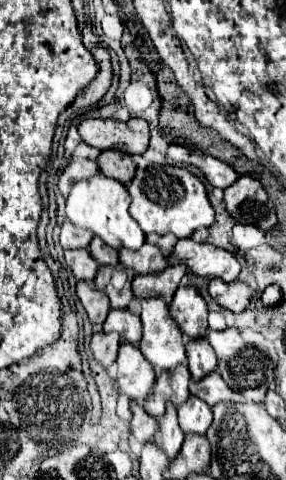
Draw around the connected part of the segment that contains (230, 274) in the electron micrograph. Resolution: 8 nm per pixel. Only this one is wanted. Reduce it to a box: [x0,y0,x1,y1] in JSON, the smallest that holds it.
[168,239,240,283]

